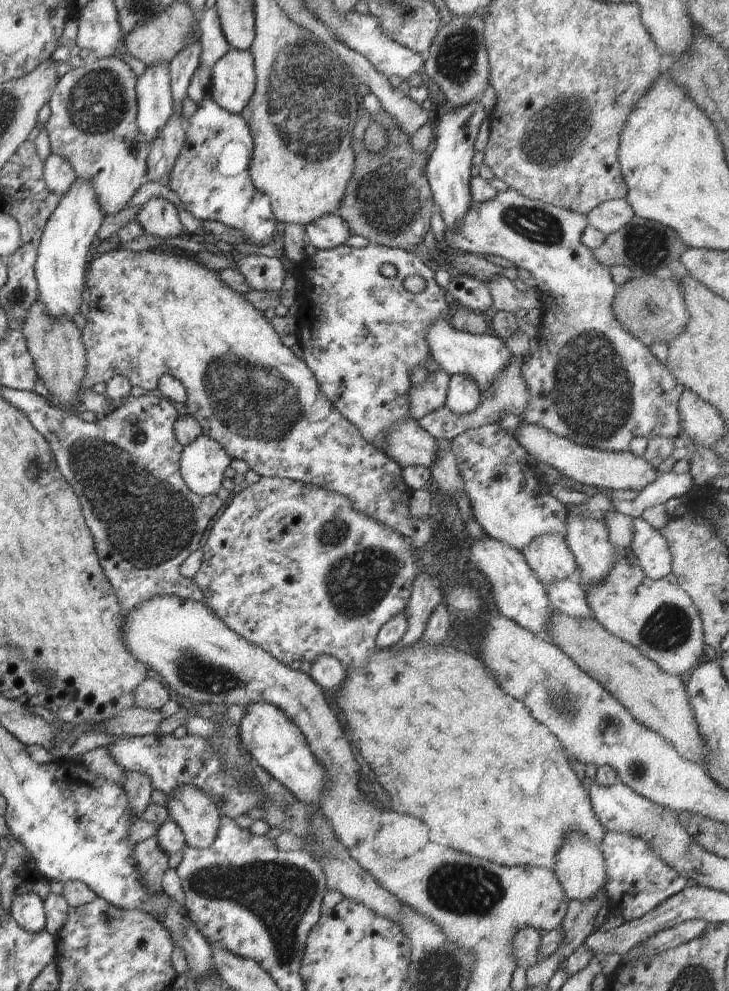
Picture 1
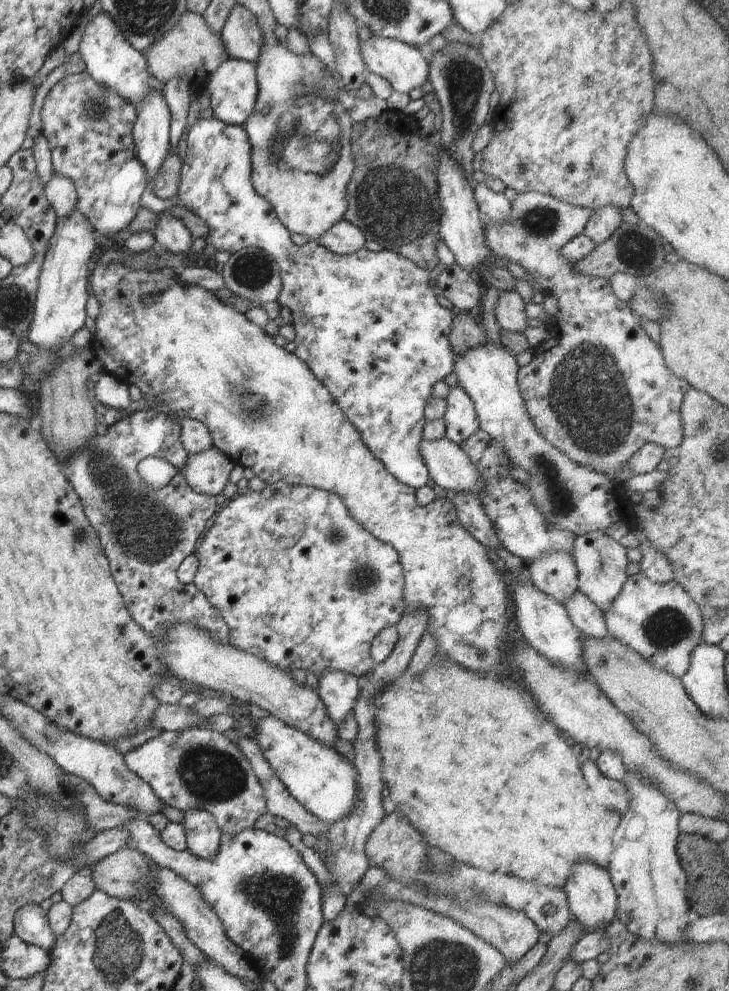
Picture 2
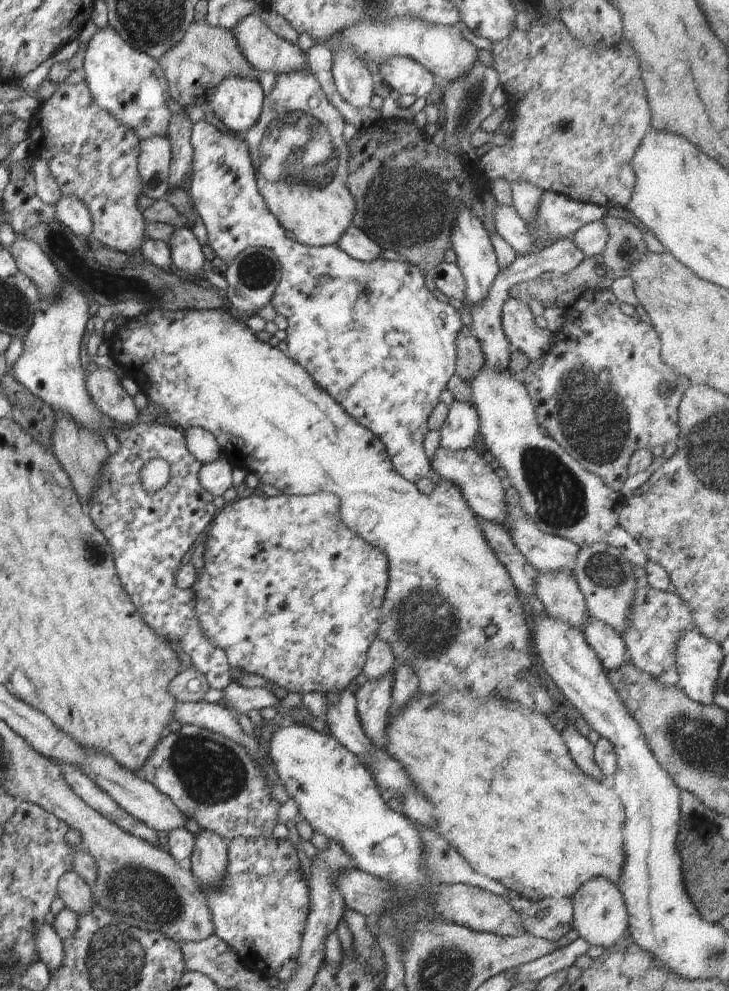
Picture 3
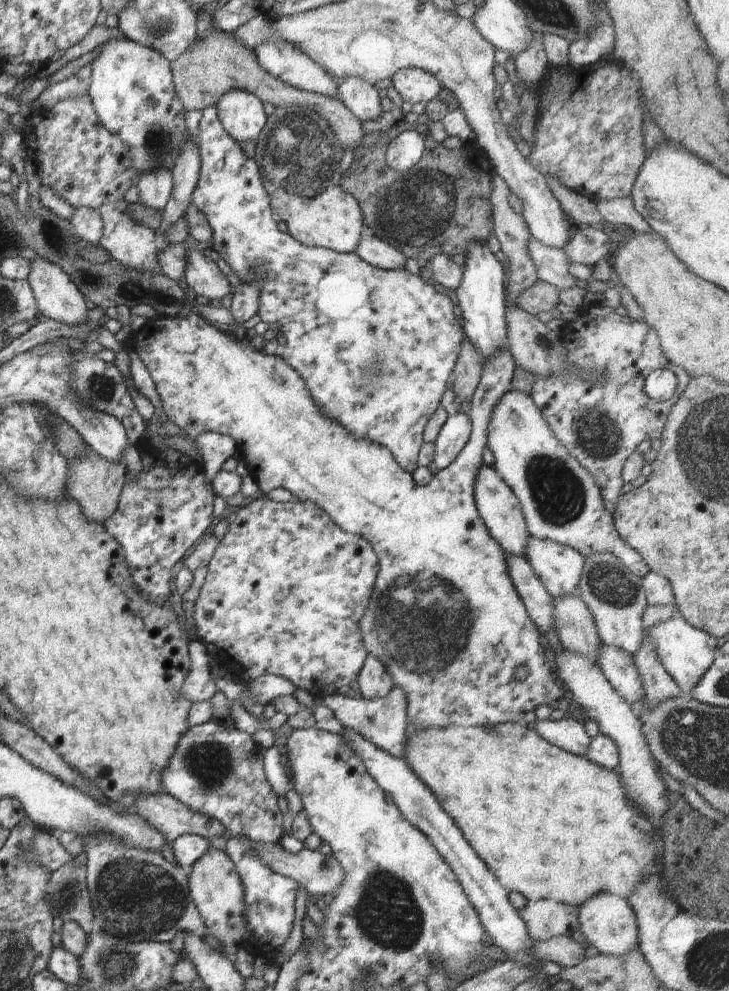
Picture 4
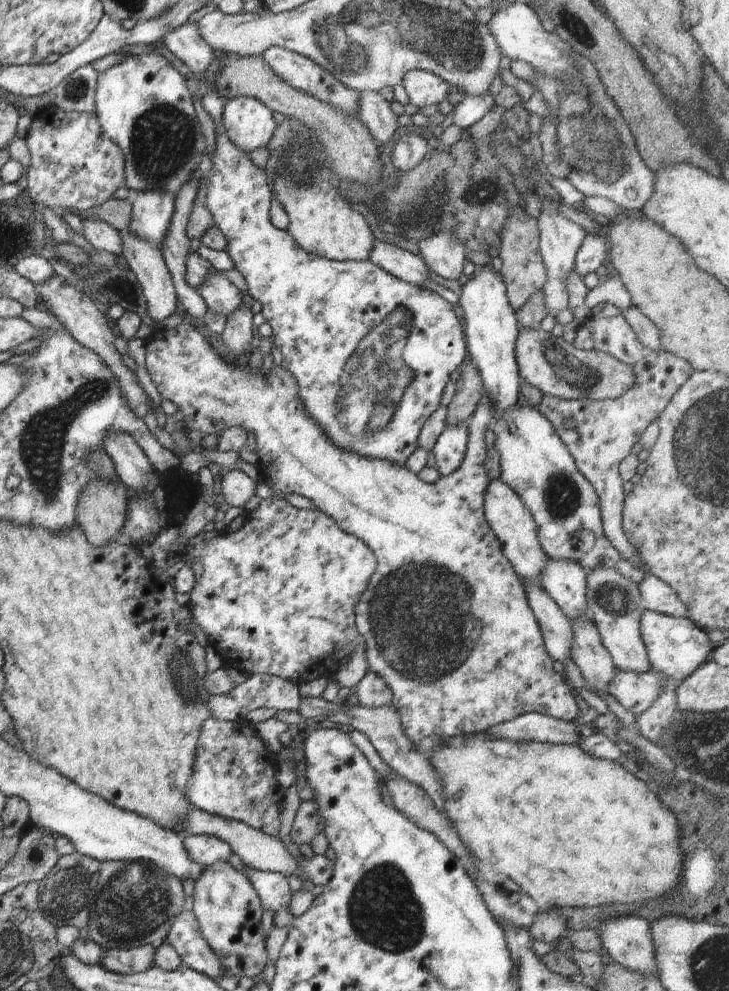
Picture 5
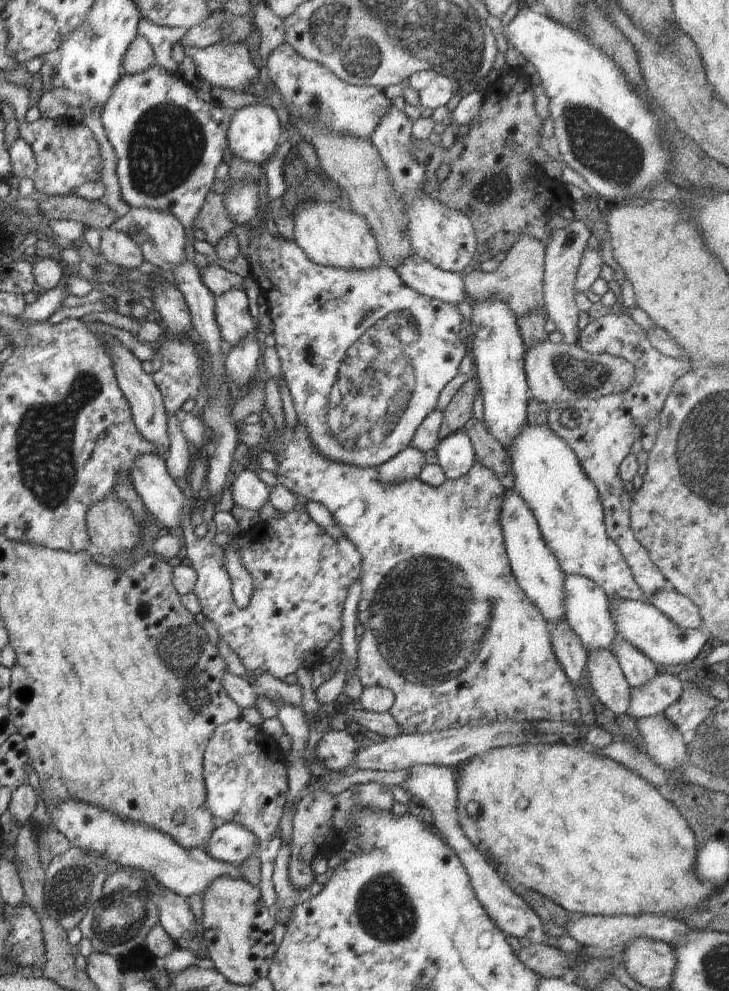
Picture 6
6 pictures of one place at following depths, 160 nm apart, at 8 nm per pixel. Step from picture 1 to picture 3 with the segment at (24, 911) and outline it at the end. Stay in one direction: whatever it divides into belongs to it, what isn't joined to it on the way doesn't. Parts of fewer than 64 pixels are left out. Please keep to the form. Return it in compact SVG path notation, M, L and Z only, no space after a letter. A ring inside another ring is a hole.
M46 922L37 926L34 938L39 959L52 972L61 965L64 958L63 940L56 934L53 926Z

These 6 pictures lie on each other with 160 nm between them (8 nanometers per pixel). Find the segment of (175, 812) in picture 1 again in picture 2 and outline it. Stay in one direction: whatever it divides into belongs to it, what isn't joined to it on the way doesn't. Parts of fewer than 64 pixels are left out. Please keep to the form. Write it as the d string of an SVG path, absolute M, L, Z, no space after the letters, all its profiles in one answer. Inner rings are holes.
M188 810L184 812L183 826L187 837L187 849L200 860L214 860L214 856L220 850L222 832L212 814L208 814L206 810Z

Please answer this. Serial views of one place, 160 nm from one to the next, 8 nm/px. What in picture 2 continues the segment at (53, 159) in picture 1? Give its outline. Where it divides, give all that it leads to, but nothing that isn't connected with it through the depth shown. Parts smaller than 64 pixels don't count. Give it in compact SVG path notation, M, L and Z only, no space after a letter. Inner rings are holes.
M54 173L52 180L48 180L46 184L45 194L56 217L68 218L68 214L72 214L72 210L77 208L76 188L66 176Z

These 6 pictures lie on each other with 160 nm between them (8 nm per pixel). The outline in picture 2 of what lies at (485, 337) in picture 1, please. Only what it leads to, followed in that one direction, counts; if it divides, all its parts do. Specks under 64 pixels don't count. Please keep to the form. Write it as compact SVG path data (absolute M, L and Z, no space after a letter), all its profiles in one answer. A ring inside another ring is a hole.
M489 341L486 346L478 346L455 356L452 373L456 374L458 385L470 396L480 429L506 452L513 467L529 474L525 486L532 494L534 508L540 512L546 524L572 532L576 537L590 532L604 532L624 548L639 550L636 531L630 526L632 504L624 498L624 492L618 490L618 486L614 486L606 475L590 471L588 467L570 460L538 433L519 390L518 370L515 356L500 344Z

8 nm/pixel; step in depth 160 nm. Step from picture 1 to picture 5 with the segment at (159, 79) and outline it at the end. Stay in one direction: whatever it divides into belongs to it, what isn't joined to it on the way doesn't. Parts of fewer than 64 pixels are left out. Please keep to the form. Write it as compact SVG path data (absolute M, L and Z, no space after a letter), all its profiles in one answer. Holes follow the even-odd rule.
M138 191L131 201L131 223L126 232L161 246L174 214L175 196L166 191Z

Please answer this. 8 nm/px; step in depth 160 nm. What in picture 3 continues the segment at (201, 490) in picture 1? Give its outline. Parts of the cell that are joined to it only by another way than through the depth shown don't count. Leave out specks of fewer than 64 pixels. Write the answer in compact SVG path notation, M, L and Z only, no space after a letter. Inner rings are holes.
M222 456L200 467L198 480L200 484L210 493L222 496L226 490L232 488L233 466L228 457Z

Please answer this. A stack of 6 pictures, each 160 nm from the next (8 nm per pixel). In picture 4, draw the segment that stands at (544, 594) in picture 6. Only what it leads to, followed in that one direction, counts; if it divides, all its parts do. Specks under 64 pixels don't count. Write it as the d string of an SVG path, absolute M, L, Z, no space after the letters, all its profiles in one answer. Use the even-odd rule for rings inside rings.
M482 464L476 473L473 497L476 501L477 511L482 517L488 532L496 539L499 546L506 553L512 553L525 556L525 546L528 537L531 536L527 529L527 524L521 509L519 500L514 496L512 490L504 482L504 479L498 474L493 467Z

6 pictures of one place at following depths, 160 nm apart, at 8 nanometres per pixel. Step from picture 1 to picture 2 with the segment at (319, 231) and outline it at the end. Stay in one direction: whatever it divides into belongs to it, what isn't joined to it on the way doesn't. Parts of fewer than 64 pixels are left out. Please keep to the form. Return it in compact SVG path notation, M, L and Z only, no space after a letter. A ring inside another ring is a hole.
M340 220L318 243L334 254L350 255L364 249L366 242L364 234L356 226L346 220Z

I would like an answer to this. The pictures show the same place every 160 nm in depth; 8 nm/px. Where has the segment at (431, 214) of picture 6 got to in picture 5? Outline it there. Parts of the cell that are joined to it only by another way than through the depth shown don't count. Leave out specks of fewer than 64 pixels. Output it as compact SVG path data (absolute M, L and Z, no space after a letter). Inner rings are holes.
M356 91L359 96L357 118L368 127L370 134L379 144L387 143L393 137L396 140L396 130L400 127L398 115L390 109L390 102L386 101L378 91ZM452 231L430 235L417 244L431 272L446 280L460 281L464 277L462 269L467 250Z

